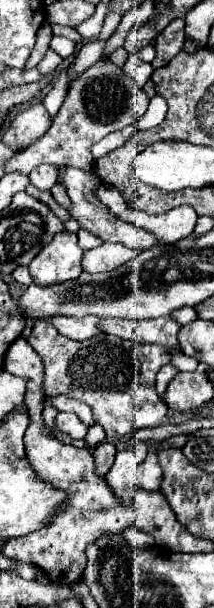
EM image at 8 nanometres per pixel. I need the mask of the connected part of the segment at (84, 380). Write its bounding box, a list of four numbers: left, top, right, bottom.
[27,320,171,440]

